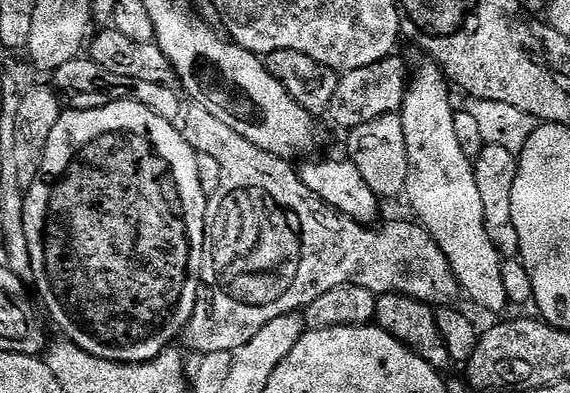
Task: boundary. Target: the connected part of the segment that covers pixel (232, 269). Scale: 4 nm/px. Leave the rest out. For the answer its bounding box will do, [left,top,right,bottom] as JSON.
[52,56,460,356]

